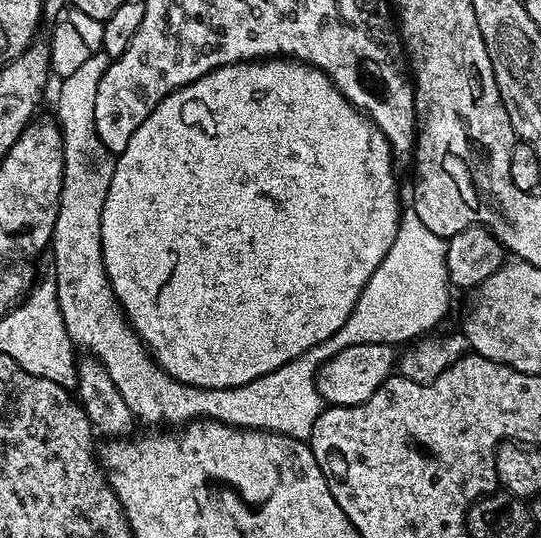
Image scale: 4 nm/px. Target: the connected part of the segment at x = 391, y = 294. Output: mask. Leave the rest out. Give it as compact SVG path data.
M97 51L91 54L87 60L78 67L74 73L69 73L69 77L65 77L58 84L59 92L55 95L55 112L54 118L59 124L59 131L63 134L63 192L59 198L59 212L57 213L57 221L55 222L55 231L51 234L51 242L49 244L50 254L55 254L55 272L53 278L55 280L55 289L57 291L57 301L61 309L61 317L65 321L65 329L72 343L76 348L83 347L88 356L98 359L100 365L105 369L105 373L109 373L109 377L113 377L113 385L117 385L117 389L121 393L121 397L125 397L125 405L128 412L133 416L136 415L143 423L168 423L166 426L171 429L178 429L186 424L193 422L195 419L215 419L219 423L224 423L230 427L245 427L248 431L272 431L273 433L281 433L288 435L294 439L310 440L311 434L317 431L315 422L317 417L323 411L325 406L321 393L317 389L317 381L315 378L319 375L319 367L326 359L333 357L337 353L341 353L341 349L349 349L349 345L365 345L366 343L390 343L392 345L400 345L406 339L418 340L420 337L426 336L443 318L447 315L447 306L451 303L451 291L453 292L453 284L447 278L447 239L442 235L431 232L425 229L425 225L421 225L421 217L417 217L417 213L413 209L407 209L399 216L399 228L397 229L397 237L393 237L393 245L389 245L389 253L385 253L385 257L381 261L381 265L377 265L377 269L373 273L373 277L369 277L369 281L365 285L365 289L361 293L361 297L357 297L357 305L353 305L353 313L349 313L349 321L345 321L345 325L341 325L341 329L337 333L333 333L331 339L321 341L321 345L313 345L313 349L309 349L305 353L301 353L293 361L289 361L285 365L281 365L277 369L273 369L273 373L266 374L265 377L257 377L253 381L249 381L245 385L237 385L231 389L205 389L204 387L194 387L193 385L185 385L181 381L177 381L173 377L169 377L169 373L165 373L159 368L158 363L151 357L150 351L144 347L135 330L131 328L127 322L127 317L123 313L122 307L115 299L115 294L111 288L111 283L107 279L105 273L105 265L103 264L103 250L101 249L101 213L105 205L105 197L109 193L109 181L115 172L115 159L112 152L108 151L103 146L103 142L99 140L99 135L95 131L95 102L97 101L97 85L101 85L101 77L105 77L105 69L109 69L111 58L104 51Z

